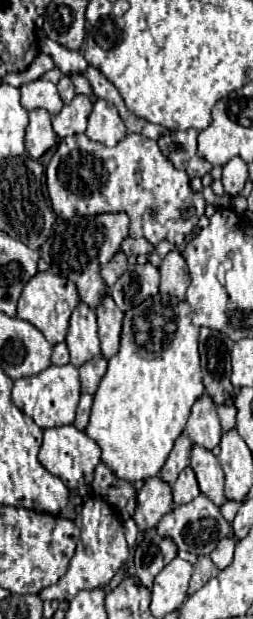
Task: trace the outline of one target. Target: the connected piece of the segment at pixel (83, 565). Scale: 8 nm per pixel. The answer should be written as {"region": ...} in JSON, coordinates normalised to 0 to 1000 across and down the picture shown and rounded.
{"region":[[[391,803],[344,806],[328,813],[320,832],[304,838],[304,848],[320,855],[320,868],[312,868],[312,877],[304,877],[304,890],[296,890],[296,897],[281,903],[281,913],[273,913],[265,926],[217,945],[178,948],[154,958],[154,964],[170,971],[202,971],[202,968],[281,971],[281,964],[296,964],[312,952],[415,948],[447,935],[455,922],[470,916],[486,916],[486,910],[510,903],[514,885],[502,874],[494,874],[494,864],[486,864],[478,835],[407,806],[391,806]]]}

